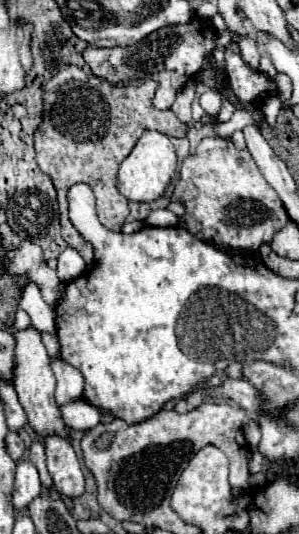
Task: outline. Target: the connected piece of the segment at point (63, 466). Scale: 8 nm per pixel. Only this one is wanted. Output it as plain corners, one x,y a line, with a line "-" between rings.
57,434
45,436
43,444
47,452
47,468
55,482
55,488
67,498
81,496
85,490
85,478
79,468
79,460
73,452
73,446

